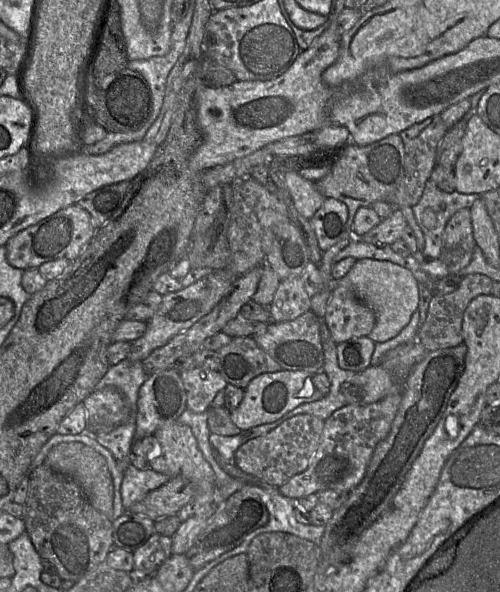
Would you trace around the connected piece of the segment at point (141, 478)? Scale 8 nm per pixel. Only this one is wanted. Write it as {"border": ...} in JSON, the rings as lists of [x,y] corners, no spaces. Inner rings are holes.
{"border":[[[130,464],[124,472],[121,486],[123,508],[127,511],[150,491],[159,488],[169,480],[169,476],[158,473],[150,467],[139,470]]]}

